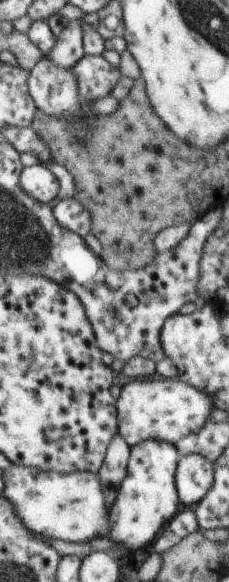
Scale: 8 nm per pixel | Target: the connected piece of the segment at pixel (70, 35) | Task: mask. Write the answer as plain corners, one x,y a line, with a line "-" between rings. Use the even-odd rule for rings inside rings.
77,20
69,21
62,33
56,37
55,45
46,53
55,66
72,68
86,53
82,42
82,23

